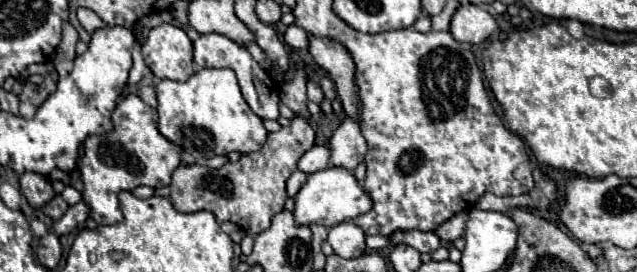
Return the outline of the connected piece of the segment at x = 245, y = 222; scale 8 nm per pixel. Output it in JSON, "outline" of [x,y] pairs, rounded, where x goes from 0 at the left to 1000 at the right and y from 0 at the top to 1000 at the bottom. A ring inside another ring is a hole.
{"outline":[[[460,430],[451,467],[441,467],[435,489],[422,489],[416,533],[407,555],[381,570],[369,599],[356,599],[344,621],[331,621],[325,607],[281,607],[272,629],[268,665],[268,739],[272,761],[284,783],[306,783],[306,776],[331,776],[344,820],[363,813],[394,871],[416,849],[425,820],[425,798],[435,776],[444,776],[451,739],[447,665],[460,629],[466,629],[469,577],[491,540],[495,489],[488,460],[476,430]]]}

